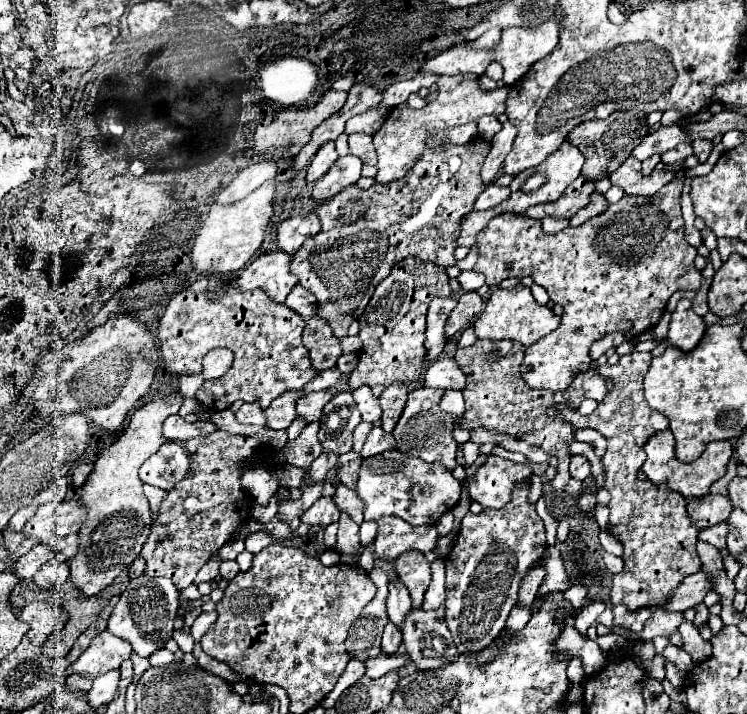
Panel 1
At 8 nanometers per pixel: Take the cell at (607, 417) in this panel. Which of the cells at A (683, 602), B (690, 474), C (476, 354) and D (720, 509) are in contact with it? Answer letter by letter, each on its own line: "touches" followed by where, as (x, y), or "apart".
A: touches (677, 586)
B: touches (668, 488)
C: touches (564, 418)
D: touches (691, 518)

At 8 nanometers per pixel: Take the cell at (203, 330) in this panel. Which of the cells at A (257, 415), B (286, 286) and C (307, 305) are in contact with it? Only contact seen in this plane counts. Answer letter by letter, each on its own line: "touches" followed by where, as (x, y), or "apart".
A: touches (255, 404)
B: touches (257, 288)
C: touches (295, 311)

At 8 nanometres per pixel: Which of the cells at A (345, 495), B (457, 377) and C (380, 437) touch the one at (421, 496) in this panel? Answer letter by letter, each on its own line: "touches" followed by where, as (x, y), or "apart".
A: touches (362, 503)
B: apart
C: touches (379, 453)

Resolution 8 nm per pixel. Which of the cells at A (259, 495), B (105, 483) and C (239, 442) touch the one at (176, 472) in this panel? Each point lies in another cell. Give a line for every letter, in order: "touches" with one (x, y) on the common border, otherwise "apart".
A: apart
B: touches (148, 458)
C: touches (183, 477)

